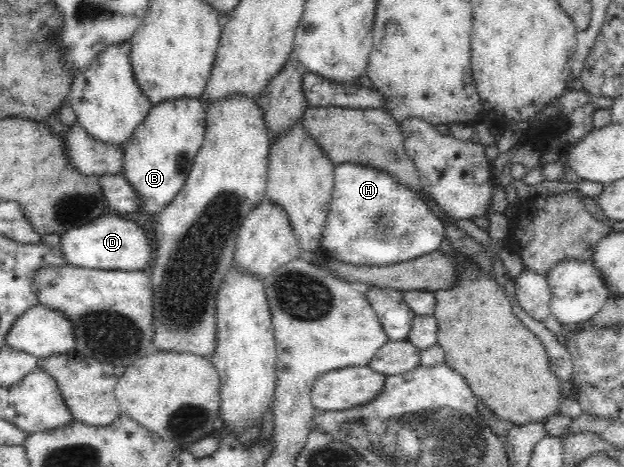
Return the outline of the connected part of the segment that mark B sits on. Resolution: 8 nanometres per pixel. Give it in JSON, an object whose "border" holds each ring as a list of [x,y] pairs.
{"border":[[[175,98],[150,107],[145,119],[131,134],[123,147],[123,176],[131,184],[137,196],[141,198],[142,209],[139,212],[158,214],[183,189],[197,152],[204,142],[206,130],[206,111],[198,98]]]}

